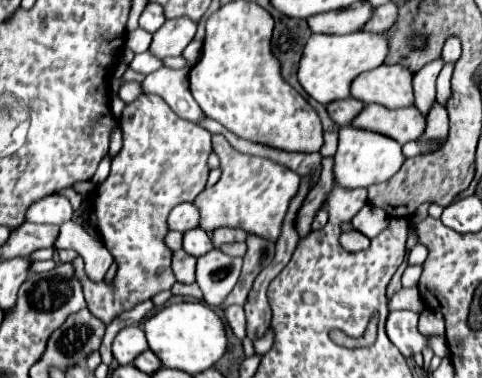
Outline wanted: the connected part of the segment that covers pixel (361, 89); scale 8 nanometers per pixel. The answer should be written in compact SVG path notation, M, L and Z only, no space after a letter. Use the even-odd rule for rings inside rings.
M381 64L379 68L359 74L351 84L351 96L363 104L381 104L385 108L413 106L413 76L403 66Z

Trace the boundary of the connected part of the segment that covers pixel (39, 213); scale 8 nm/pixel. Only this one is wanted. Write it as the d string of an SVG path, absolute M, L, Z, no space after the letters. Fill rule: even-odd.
M53 194L49 198L43 198L41 202L35 202L29 208L27 214L27 222L35 222L35 224L65 224L69 222L73 216L73 206L65 196Z

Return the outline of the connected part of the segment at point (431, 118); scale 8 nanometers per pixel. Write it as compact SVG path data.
M435 104L427 116L427 128L421 134L419 142L439 142L443 144L447 138L447 130L449 130L449 122L447 122L447 110L439 104Z

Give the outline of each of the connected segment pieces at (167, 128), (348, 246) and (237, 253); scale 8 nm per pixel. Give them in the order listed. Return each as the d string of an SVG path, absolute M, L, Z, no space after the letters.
M145 94L135 102L131 102L121 114L121 128L123 128L123 150L111 162L109 178L91 194L91 204L99 220L99 236L103 238L105 248L115 256L119 264L117 276L113 284L105 282L95 284L89 282L81 256L73 262L75 272L83 284L89 312L95 314L99 320L103 320L105 324L109 324L117 314L131 310L135 304L149 300L151 296L163 290L171 290L171 286L177 282L171 270L171 252L163 242L167 234L165 218L169 216L169 210L173 210L173 206L181 202L191 202L205 188L209 174L207 158L211 154L211 134L189 120L181 120L167 106L167 102L155 94Z
M351 230L349 232L343 232L339 238L341 246L349 252L361 252L361 250L367 250L370 246L370 239L357 230Z
M231 243L231 244L224 244L220 247L220 250L231 256L231 257L244 257L247 246L246 243Z

